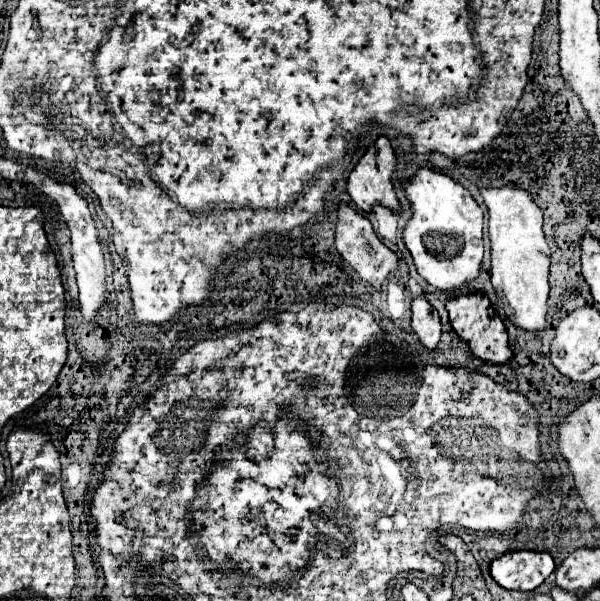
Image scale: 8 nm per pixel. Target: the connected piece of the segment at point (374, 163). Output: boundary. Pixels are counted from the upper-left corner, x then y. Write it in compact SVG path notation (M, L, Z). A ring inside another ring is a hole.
M381 136L377 140L375 146L371 146L365 156L359 160L359 164L353 168L353 172L349 174L349 180L347 180L347 192L351 196L351 200L357 204L357 208L361 208L363 212L373 212L375 204L381 204L393 212L399 212L401 210L401 204L397 200L397 194L395 194L395 188L393 188L393 174L397 170L397 158L387 142L385 136Z

